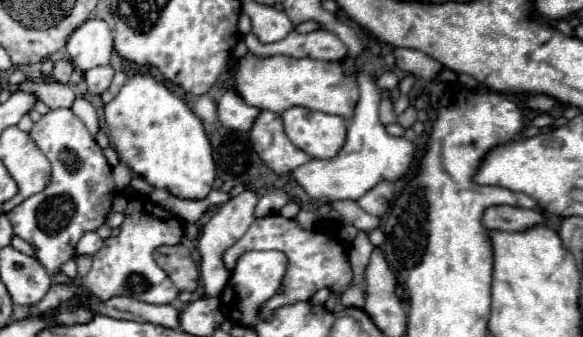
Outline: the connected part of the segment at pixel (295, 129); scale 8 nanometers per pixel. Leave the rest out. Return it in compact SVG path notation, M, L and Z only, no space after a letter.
M289 108L281 114L289 140L311 158L335 158L345 144L347 124L341 116Z

